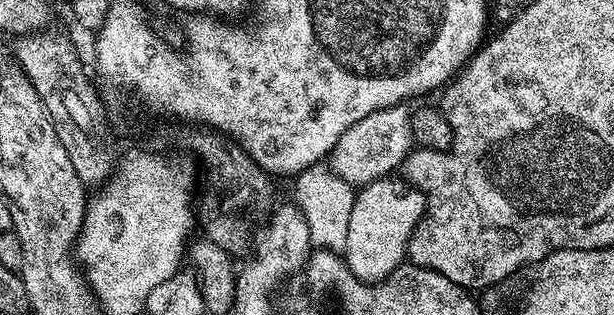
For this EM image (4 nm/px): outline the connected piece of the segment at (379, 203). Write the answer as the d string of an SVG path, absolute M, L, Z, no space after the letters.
M388 176L360 187L349 214L348 233L341 246L344 260L354 276L367 284L375 284L391 275L395 268L404 263L408 242L425 213L425 195L419 189L408 188L402 179Z

